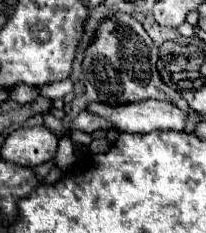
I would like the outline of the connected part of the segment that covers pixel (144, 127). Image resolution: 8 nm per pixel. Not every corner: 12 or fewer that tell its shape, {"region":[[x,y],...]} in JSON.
{"region":[[164,101],[90,103],[120,131],[184,131],[186,113]]}

